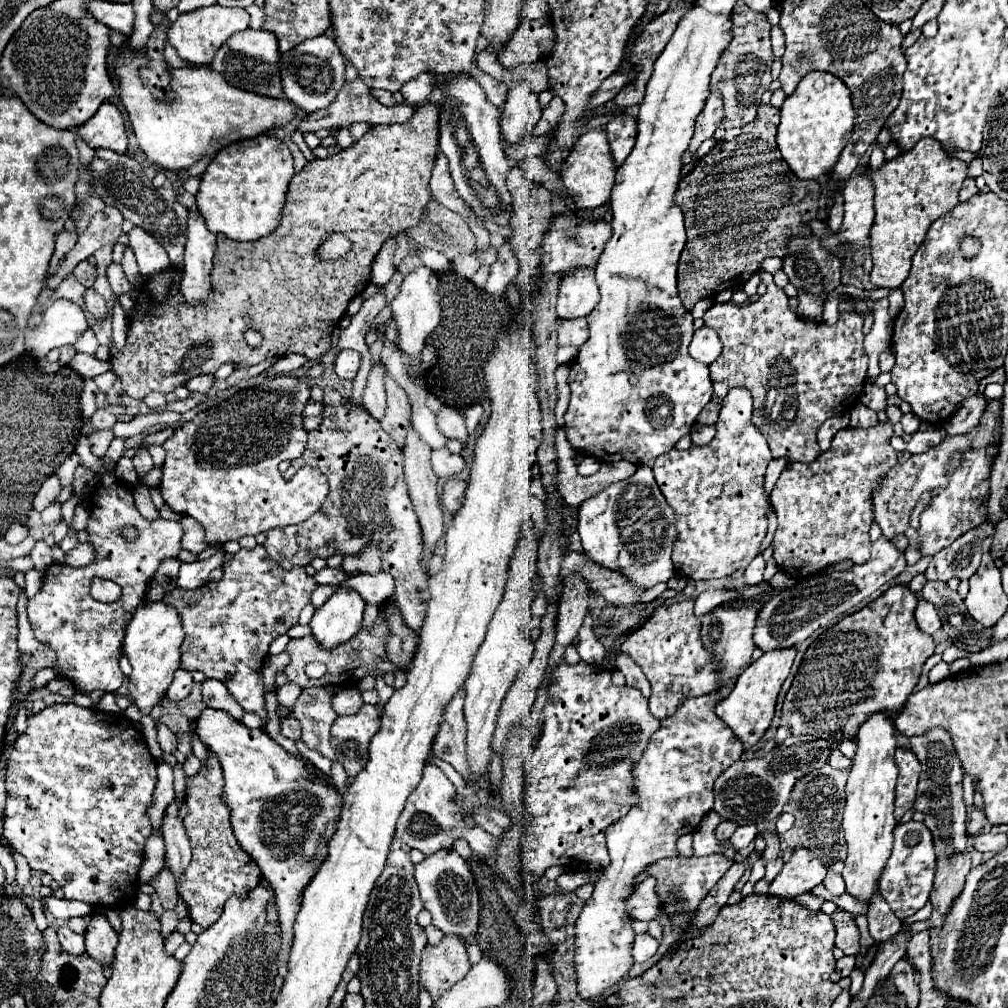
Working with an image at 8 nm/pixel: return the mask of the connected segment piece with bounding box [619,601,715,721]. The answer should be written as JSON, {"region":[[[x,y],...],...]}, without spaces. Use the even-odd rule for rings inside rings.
{"region":[[[693,601],[677,603],[669,609],[657,609],[641,627],[633,629],[619,651],[629,655],[651,683],[649,710],[657,719],[667,719],[685,699],[715,691],[715,663],[699,639],[701,623],[693,615]]]}

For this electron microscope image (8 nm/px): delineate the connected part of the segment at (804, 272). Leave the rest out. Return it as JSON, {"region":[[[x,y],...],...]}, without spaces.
{"region":[[[815,237],[791,239],[789,251],[783,257],[783,271],[787,273],[789,281],[799,291],[799,315],[803,315],[803,319],[813,319],[813,321],[821,319],[827,293],[841,283],[841,261],[831,253],[823,253],[823,249],[819,249],[819,241],[815,241]]]}

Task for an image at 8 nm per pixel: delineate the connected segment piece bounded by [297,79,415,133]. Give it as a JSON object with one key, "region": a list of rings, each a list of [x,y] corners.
{"region":[[[355,79],[353,83],[345,83],[343,89],[339,91],[337,99],[325,109],[325,111],[319,111],[319,113],[311,113],[311,117],[305,117],[297,129],[301,133],[305,131],[319,131],[319,129],[341,129],[341,127],[351,127],[353,123],[367,123],[367,125],[379,125],[379,123],[405,123],[411,119],[411,113],[415,111],[415,107],[411,105],[383,105],[379,103],[373,95],[371,95],[371,89],[367,85],[363,85],[359,79]]]}

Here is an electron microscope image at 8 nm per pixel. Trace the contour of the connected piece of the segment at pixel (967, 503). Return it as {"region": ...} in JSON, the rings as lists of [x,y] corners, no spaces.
{"region":[[[987,413],[981,417],[983,427],[979,433],[979,441],[975,441],[973,451],[969,453],[967,461],[963,461],[963,469],[955,469],[951,473],[951,481],[945,489],[939,489],[935,493],[931,507],[921,513],[921,527],[919,527],[919,541],[921,541],[921,553],[923,555],[935,555],[939,549],[951,545],[959,535],[967,533],[969,529],[979,527],[985,523],[987,515],[987,489],[989,489],[989,475],[993,461],[985,455],[985,447],[995,441],[995,427],[997,427],[997,417],[987,417]]]}

